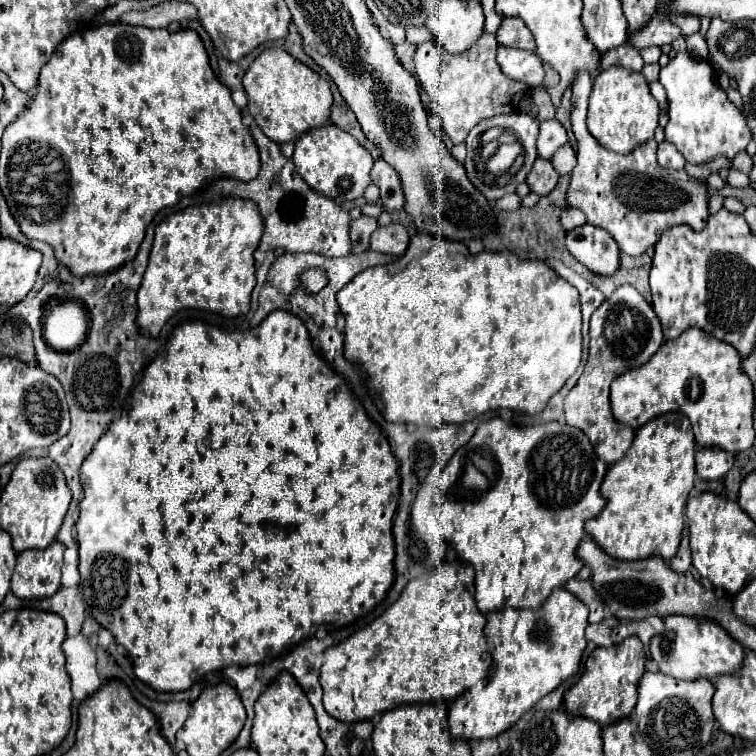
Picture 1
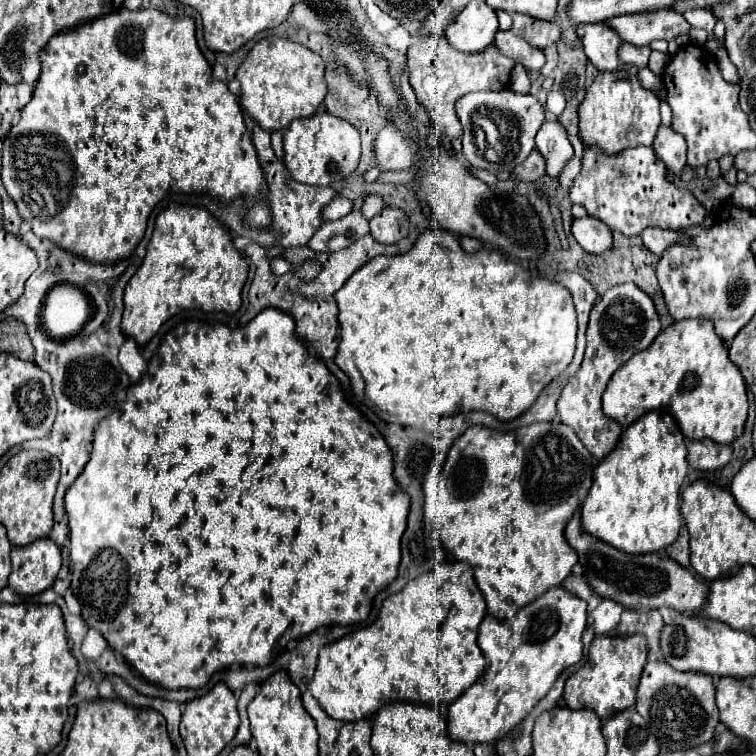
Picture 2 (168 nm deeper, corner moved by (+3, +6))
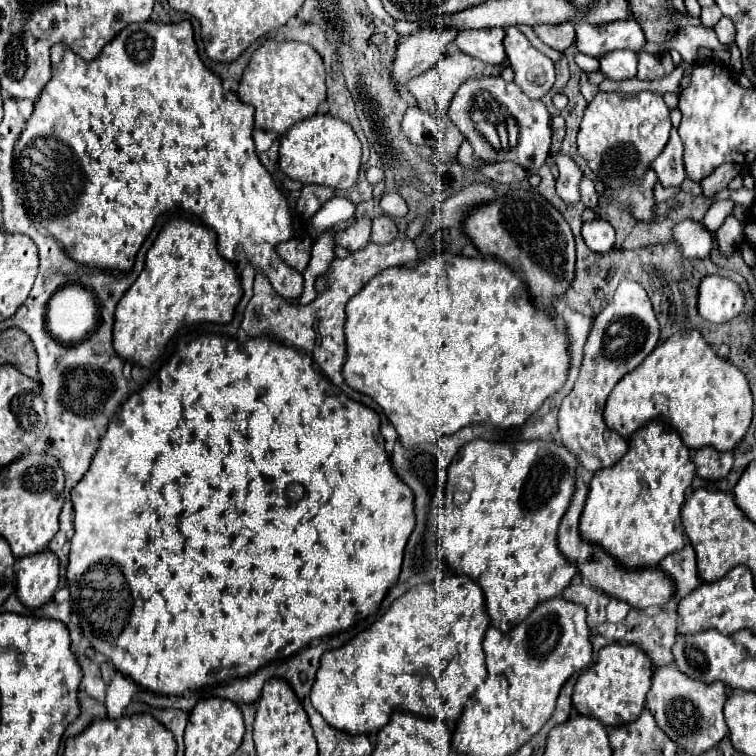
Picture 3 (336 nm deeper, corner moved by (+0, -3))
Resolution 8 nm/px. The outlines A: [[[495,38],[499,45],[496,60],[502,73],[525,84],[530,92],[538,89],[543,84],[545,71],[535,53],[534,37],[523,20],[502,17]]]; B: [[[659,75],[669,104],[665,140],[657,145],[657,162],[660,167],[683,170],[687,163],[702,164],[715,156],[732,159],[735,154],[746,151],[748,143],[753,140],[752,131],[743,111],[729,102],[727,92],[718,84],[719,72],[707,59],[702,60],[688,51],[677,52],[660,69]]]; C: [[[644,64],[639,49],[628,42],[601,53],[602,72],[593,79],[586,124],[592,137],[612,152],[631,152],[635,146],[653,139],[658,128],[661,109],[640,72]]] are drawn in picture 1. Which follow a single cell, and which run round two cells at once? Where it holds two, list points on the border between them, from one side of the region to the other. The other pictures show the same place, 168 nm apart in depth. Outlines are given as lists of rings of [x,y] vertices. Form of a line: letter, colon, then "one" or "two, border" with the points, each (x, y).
A: two, border (499, 46), (504, 45), (534, 52)
B: two, border (665, 140), (669, 141), (687, 162)
C: two, border (602, 69), (616, 65), (639, 72)

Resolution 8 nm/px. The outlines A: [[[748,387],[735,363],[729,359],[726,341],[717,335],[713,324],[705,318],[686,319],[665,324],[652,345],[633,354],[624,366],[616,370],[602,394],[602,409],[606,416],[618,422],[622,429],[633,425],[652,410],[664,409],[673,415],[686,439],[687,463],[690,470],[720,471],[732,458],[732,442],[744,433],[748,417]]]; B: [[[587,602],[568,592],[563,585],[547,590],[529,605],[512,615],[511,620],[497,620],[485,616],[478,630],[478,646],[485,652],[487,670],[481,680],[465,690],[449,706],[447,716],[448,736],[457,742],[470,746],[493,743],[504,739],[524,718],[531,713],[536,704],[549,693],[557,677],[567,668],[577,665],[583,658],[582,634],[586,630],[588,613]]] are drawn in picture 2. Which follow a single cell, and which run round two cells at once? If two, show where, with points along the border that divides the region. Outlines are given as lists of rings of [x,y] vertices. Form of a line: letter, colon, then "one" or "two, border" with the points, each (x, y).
A: two, border (687, 442), (694, 439), (711, 438), (714, 441), (731, 445)
B: one

